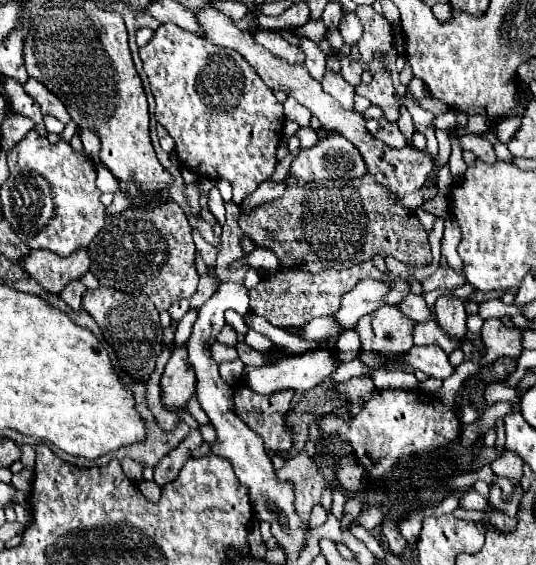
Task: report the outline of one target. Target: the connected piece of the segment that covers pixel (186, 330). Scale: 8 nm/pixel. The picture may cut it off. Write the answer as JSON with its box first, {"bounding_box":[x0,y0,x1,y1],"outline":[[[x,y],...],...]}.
{"bounding_box":[174,311,198,347],"outline":[[[188,311],[188,313],[178,321],[178,325],[176,325],[176,337],[174,337],[174,345],[176,345],[176,347],[188,343],[188,339],[190,339],[192,333],[192,326],[194,325],[194,321],[196,321],[196,315],[198,315],[198,311]]]}

